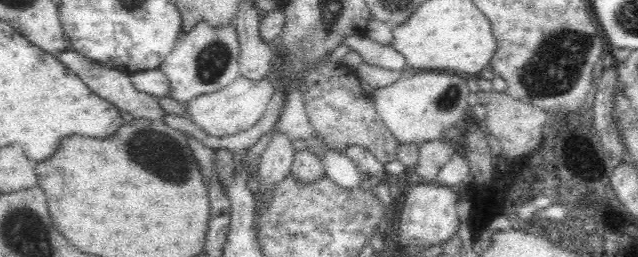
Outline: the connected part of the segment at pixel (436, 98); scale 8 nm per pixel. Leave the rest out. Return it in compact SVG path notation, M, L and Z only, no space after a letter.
M423 70L393 84L372 90L376 112L398 140L398 144L410 142L418 146L429 141L437 141L451 126L463 125L470 116L467 108L467 77L457 72Z

